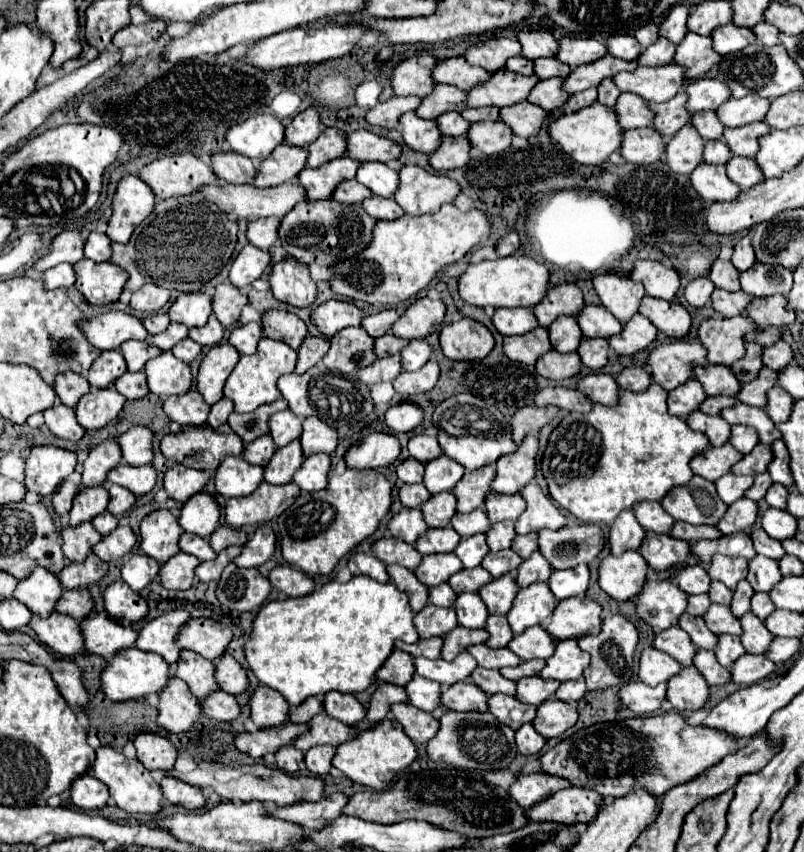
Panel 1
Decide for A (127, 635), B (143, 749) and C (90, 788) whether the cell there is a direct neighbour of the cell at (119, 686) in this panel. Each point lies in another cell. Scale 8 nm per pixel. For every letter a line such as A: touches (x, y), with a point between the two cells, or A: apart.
A: touches (121, 649)
B: apart
C: apart

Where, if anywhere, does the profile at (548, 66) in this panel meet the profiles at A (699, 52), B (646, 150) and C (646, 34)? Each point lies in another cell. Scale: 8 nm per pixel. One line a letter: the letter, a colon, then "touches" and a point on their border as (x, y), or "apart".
A: apart
B: apart
C: apart

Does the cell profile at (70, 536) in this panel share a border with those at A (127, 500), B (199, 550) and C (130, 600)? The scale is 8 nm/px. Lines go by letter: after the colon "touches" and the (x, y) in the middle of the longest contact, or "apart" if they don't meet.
A: apart
B: apart
C: apart

